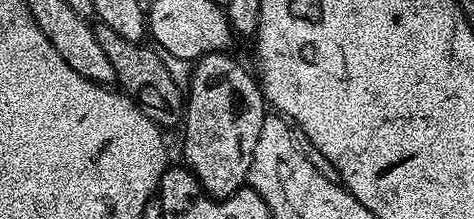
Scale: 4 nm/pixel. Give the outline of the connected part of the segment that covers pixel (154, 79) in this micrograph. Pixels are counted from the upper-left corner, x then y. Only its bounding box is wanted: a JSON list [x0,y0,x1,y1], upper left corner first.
[95,26,185,130]

